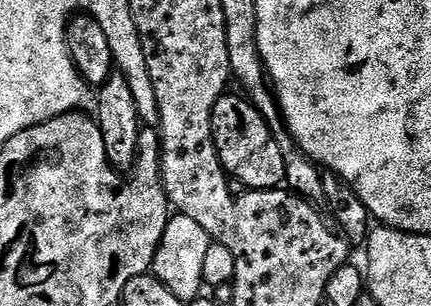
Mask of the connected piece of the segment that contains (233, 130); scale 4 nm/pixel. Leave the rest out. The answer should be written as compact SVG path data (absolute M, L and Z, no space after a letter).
M222 94L220 100L216 100L216 108L212 108L212 136L220 164L235 183L243 182L246 190L279 189L286 181L284 152L280 144L276 144L276 136L272 136L261 112L249 98L238 94Z

